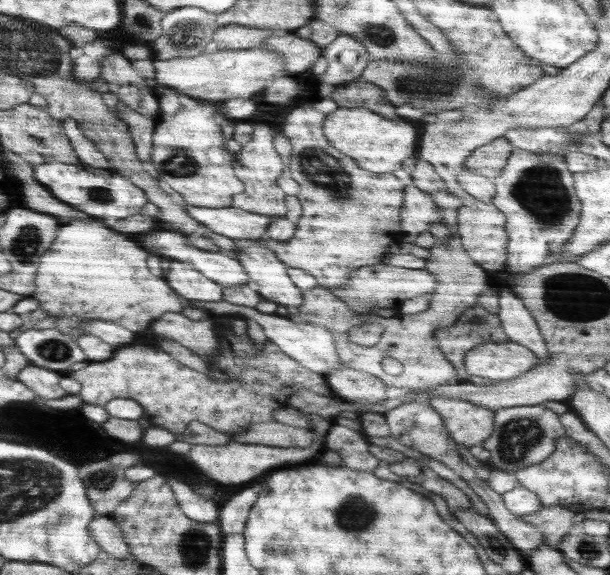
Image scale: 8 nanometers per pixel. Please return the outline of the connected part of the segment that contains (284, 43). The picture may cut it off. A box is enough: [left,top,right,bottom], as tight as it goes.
[260,35,323,73]

